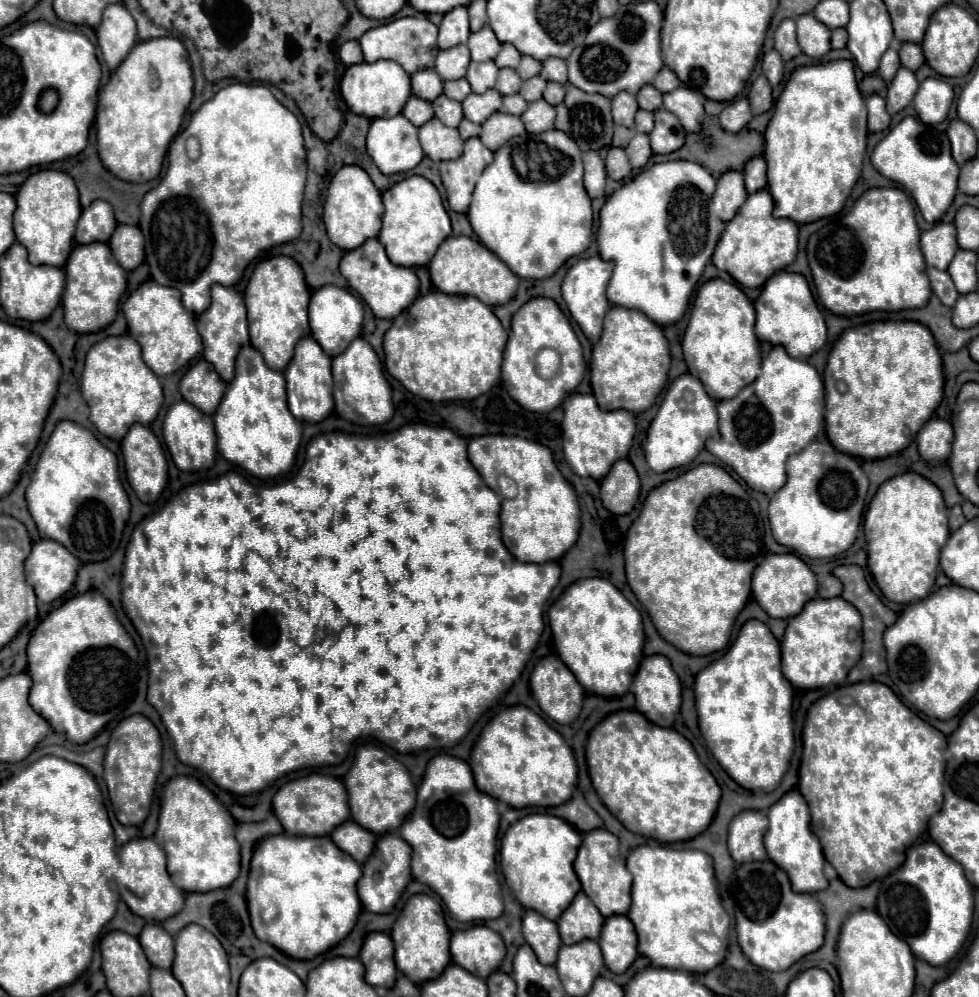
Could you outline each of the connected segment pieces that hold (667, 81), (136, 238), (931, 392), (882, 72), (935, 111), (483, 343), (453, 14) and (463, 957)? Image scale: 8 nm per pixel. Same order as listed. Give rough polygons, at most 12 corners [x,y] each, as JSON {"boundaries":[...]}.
{"boundaries":[[[662,67],[654,79],[660,93],[678,89],[682,83],[676,73]],[[118,225],[108,245],[126,271],[144,261],[144,235]],[[928,327],[846,329],[825,429],[852,457],[906,449],[942,401]],[[898,45],[888,47],[878,75],[888,83],[900,67]],[[928,77],[920,83],[914,109],[926,125],[946,119],[952,87]],[[430,291],[384,335],[386,369],[426,401],[500,379],[502,323]],[[466,7],[448,11],[438,29],[440,49],[466,43]],[[486,925],[452,933],[456,965],[486,979],[506,947]]]}

